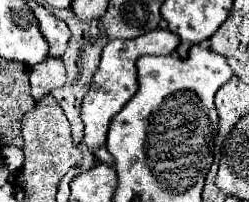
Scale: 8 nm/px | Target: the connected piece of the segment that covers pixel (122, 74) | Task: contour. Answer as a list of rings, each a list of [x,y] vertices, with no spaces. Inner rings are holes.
[[[153,29],[137,39],[115,39],[105,45],[99,69],[93,77],[89,93],[83,99],[83,111],[81,111],[81,117],[85,123],[83,141],[99,161],[113,163],[113,155],[105,147],[107,129],[109,129],[109,121],[113,119],[113,115],[117,115],[137,91],[137,73],[135,73],[137,59],[143,55],[171,55],[177,49],[177,45],[179,45],[179,39],[169,29]]]

